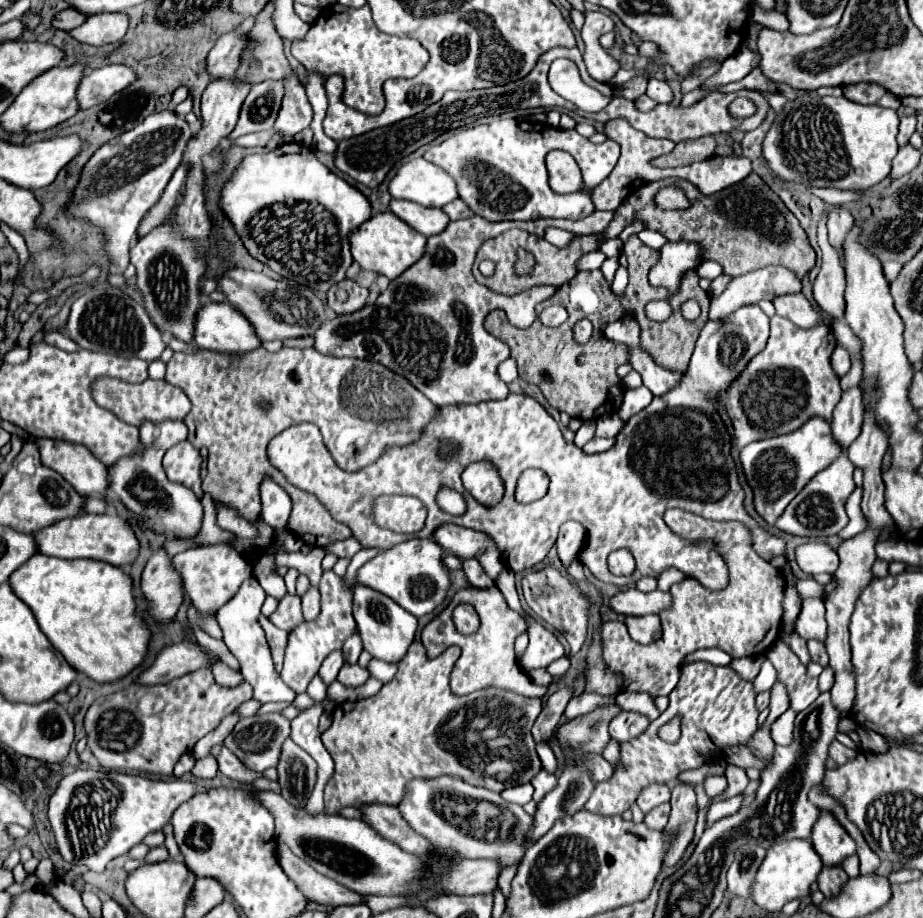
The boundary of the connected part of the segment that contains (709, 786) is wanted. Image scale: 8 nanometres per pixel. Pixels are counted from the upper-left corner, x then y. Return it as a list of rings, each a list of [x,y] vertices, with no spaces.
[[[708,776],[706,782],[704,782],[704,788],[706,788],[706,794],[710,798],[714,798],[714,796],[720,796],[726,790],[726,784],[728,782],[722,776]]]

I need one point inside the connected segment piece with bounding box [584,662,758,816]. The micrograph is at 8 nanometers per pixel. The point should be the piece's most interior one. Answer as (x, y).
(716, 708)

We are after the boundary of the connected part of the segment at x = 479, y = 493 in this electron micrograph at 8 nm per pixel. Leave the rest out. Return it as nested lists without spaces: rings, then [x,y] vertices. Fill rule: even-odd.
[[[474,462],[474,464],[470,464],[462,472],[461,479],[464,488],[478,502],[482,502],[486,506],[494,506],[502,498],[502,494],[504,494],[504,486],[500,482],[500,474],[498,474],[496,466],[488,464],[488,462]],[[476,476],[480,476],[480,478],[476,478]]]

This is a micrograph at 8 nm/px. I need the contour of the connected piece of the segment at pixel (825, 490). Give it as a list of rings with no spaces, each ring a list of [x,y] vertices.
[[[840,456],[836,462],[832,462],[826,470],[816,474],[798,492],[798,496],[788,504],[784,514],[778,518],[776,528],[780,528],[782,532],[788,532],[788,534],[808,536],[808,538],[820,538],[820,536],[838,534],[848,524],[848,516],[846,516],[844,504],[846,504],[848,496],[854,490],[852,472],[854,472],[854,464],[846,456]]]

